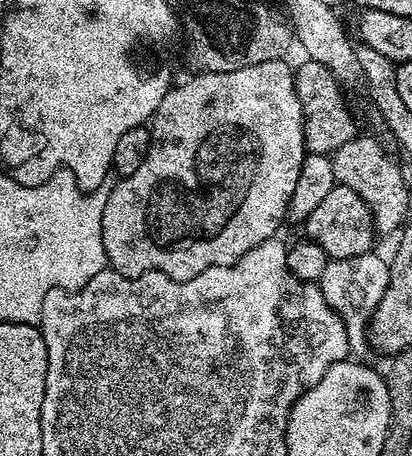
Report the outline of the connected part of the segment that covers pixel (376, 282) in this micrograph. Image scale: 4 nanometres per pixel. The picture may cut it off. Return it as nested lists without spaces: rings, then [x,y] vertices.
[[[375,251],[355,255],[348,259],[333,259],[323,269],[317,284],[323,291],[328,305],[340,315],[344,329],[347,331],[347,339],[350,352],[359,359],[370,352],[371,346],[368,342],[368,327],[375,309],[383,299],[383,294],[390,283],[389,262]]]

